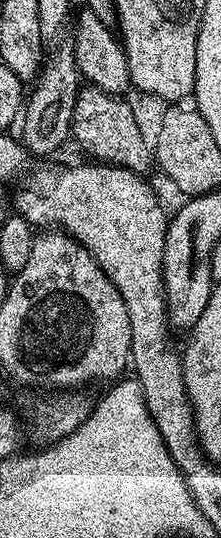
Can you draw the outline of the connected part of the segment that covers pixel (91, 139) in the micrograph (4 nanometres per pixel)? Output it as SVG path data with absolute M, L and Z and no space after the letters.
M83 86L78 92L70 121L72 139L73 142L82 143L83 149L95 160L145 176L146 170L153 168L156 163L152 143L149 138L146 140L142 136L142 127L126 101L117 95L104 93L99 87Z

